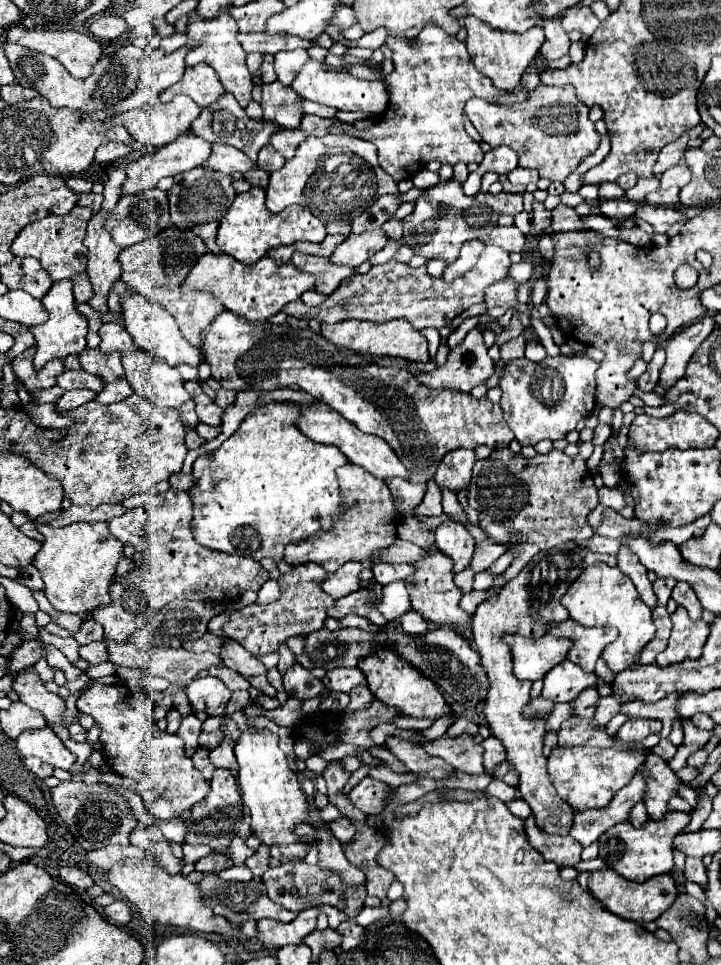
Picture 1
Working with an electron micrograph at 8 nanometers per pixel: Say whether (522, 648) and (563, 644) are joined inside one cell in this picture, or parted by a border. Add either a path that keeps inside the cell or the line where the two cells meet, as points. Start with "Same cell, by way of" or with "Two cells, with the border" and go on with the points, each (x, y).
Same cell, by way of (543, 649)

